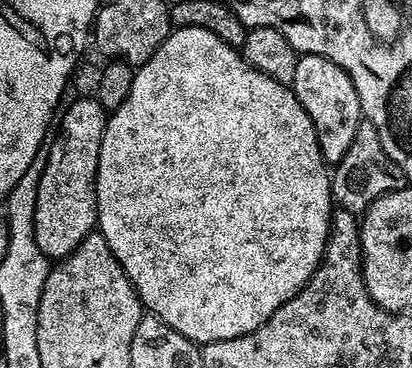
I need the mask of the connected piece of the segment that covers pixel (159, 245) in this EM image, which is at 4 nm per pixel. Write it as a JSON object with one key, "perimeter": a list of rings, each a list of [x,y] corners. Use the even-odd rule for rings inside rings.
{"perimeter":[[[193,26],[175,27],[153,55],[135,67],[130,96],[122,100],[117,110],[109,113],[106,132],[102,136],[102,152],[98,152],[96,225],[106,244],[110,244],[110,252],[114,252],[118,264],[122,264],[147,313],[158,316],[170,324],[174,332],[182,332],[182,336],[197,344],[230,340],[254,332],[254,328],[266,324],[266,320],[270,320],[286,300],[293,298],[306,285],[324,261],[333,213],[330,166],[318,146],[314,120],[310,120],[306,108],[298,104],[291,85],[258,72],[258,68],[244,61],[243,53],[237,47],[226,44],[214,36],[214,32],[206,32],[206,28]]]}

